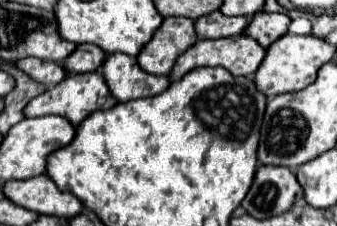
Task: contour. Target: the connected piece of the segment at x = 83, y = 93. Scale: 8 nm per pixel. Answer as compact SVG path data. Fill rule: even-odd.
M78 73L78 75L68 75L62 83L54 85L52 89L48 89L46 93L34 97L26 109L24 115L26 117L44 117L44 115L60 115L66 117L74 127L78 127L90 113L94 111L102 111L102 109L112 109L116 105L116 97L112 97L104 77L100 73Z

